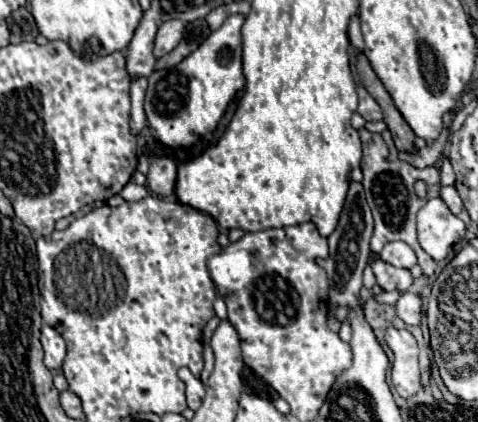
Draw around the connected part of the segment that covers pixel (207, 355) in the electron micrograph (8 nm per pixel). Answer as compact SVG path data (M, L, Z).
M209 345L203 347L203 359L205 359L205 367L201 371L201 381L205 383L209 379L209 375L211 375L211 371L213 371L213 351L211 351Z

